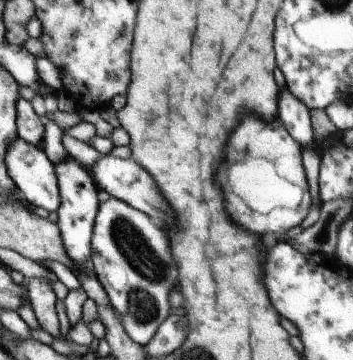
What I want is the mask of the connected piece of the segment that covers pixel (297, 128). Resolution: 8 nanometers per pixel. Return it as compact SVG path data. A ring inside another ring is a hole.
M286 87L278 89L277 117L285 131L299 143L300 149L311 147L313 134L308 108L293 97Z

